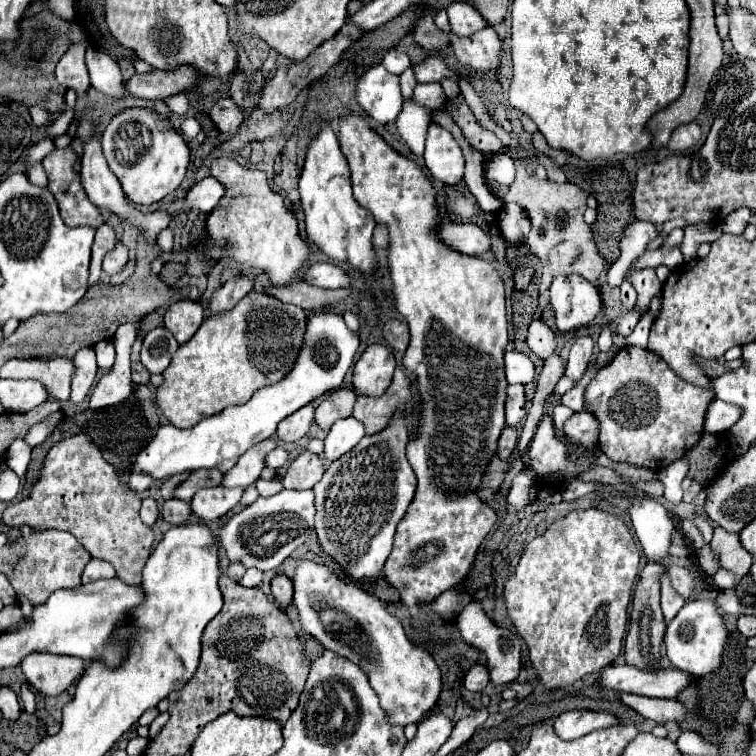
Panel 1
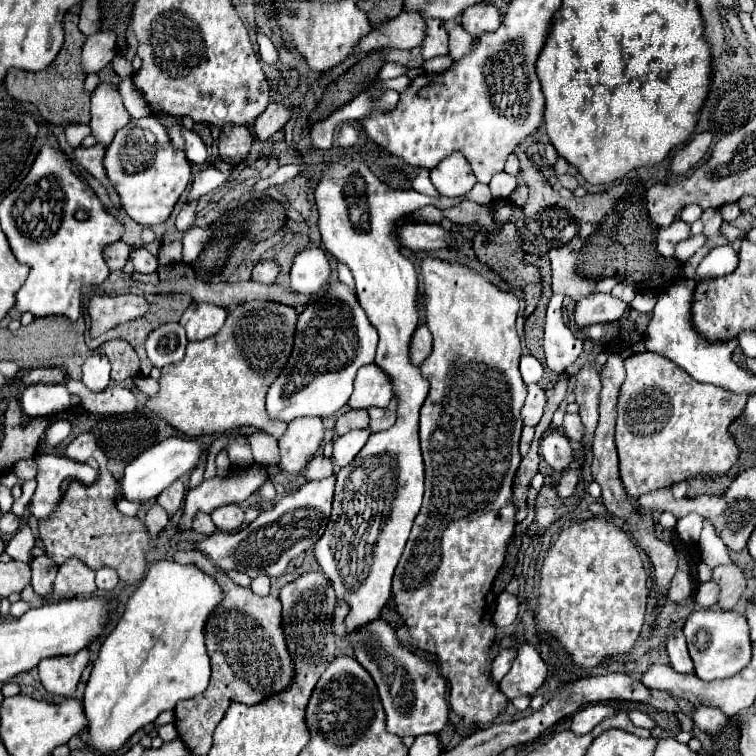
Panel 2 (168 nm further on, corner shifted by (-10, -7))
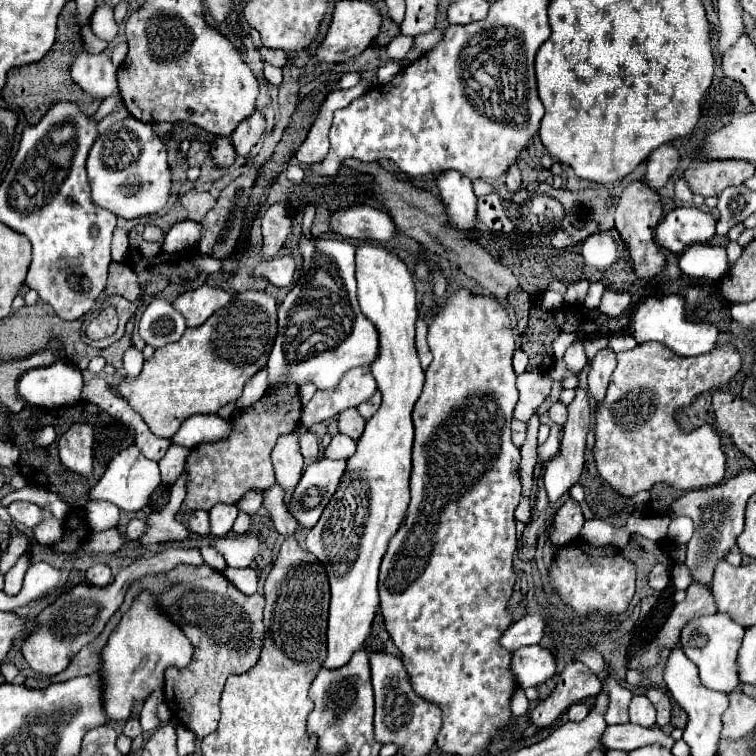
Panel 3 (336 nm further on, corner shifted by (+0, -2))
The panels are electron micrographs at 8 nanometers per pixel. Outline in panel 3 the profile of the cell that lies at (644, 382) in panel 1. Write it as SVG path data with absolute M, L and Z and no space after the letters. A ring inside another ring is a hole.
M641 343L631 351L619 353L617 369L611 375L607 395L603 403L595 409L593 457L603 481L627 497L633 497L641 491L649 491L657 483L667 483L681 491L717 485L725 475L725 453L721 449L721 439L715 427L701 425L691 433L683 433L675 421L675 411L689 407L693 399L705 391L719 391L737 375L739 369L741 359L731 345L717 347L717 351L711 351L709 355L689 359L675 355L661 343Z

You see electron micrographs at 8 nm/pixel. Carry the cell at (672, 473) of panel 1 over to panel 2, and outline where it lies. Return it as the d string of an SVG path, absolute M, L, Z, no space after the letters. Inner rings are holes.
M689 514L677 522L677 534L683 542L697 542L701 536L703 528L703 518L699 514Z

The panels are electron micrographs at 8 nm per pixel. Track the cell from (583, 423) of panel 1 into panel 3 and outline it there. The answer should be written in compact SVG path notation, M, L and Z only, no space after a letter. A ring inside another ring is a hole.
M553 403L551 407L549 407L549 417L551 417L551 421L553 423L557 423L557 425L565 425L565 421L567 421L567 407L563 405L563 403Z

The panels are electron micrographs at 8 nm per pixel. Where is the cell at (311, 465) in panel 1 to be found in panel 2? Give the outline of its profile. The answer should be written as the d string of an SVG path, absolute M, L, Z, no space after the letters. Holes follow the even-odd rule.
M317 454L309 464L307 470L303 472L303 480L321 480L325 476L333 474L333 462L329 458L325 458L323 454Z

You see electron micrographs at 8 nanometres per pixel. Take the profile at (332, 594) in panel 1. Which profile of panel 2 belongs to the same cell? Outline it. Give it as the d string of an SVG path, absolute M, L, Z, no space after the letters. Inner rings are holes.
M337 604L335 608L335 618L333 618L333 632L351 642L355 650L357 662L373 676L379 696L387 714L387 732L395 736L419 736L419 734L435 734L439 736L447 722L449 722L449 704L447 704L447 682L439 674L439 668L409 648L399 646L395 638L395 630L383 622L383 620L373 620L365 628L359 628L359 632L353 632L347 636L343 618L347 616L347 606Z

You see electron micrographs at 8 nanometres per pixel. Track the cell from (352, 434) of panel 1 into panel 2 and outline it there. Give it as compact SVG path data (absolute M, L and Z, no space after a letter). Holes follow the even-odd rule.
M351 430L335 440L335 450L333 450L333 460L337 466L347 466L359 450L365 446L369 438L369 430Z

